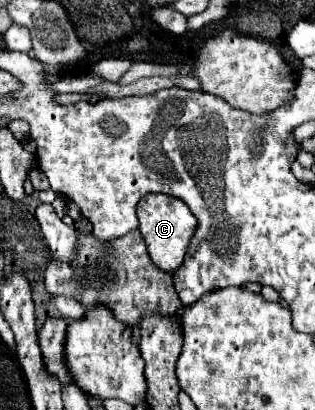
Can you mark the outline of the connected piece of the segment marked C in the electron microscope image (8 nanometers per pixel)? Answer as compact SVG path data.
M149 194L141 200L141 204L137 208L137 216L141 222L139 232L145 240L147 254L153 260L153 264L165 272L173 272L175 268L179 268L183 264L189 240L195 232L195 218L189 212L189 208L185 208L185 204L173 196Z

